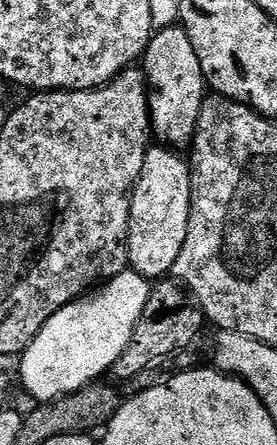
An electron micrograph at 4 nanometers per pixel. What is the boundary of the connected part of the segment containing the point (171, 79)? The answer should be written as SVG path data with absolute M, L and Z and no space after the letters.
M181 25L160 27L154 32L141 60L143 76L147 78L147 104L151 110L151 129L154 138L160 144L172 149L187 149L192 145L195 130L199 125L204 99L208 98L209 88L203 80L201 61L197 61L197 53L189 42L189 33Z

